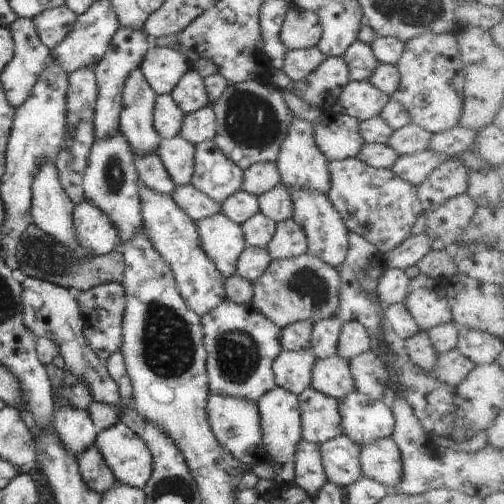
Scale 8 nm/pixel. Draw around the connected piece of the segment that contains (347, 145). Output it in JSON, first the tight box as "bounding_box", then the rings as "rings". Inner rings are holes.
{"bounding_box":[312,111,365,161],"rings":[[[324,111],[312,124],[314,142],[329,161],[354,158],[365,143],[360,136],[360,121],[348,115],[328,114]]]}

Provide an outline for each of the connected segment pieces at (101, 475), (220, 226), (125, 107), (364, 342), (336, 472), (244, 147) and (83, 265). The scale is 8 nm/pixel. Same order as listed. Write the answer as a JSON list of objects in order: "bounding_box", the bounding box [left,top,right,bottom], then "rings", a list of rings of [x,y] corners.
[{"bounding_box":[78,445,116,494],"rings":[[[92,445],[78,458],[78,466],[82,480],[90,490],[98,494],[108,492],[116,482],[114,475],[108,465],[103,461],[102,455],[97,447]]]},{"bounding_box":[195,213,247,276],"rings":[[[224,213],[213,214],[195,221],[199,246],[216,268],[225,276],[237,271],[237,260],[247,247],[242,227],[232,222]]]},{"bounding_box":[119,68,161,153],"rings":[[[139,68],[130,71],[124,81],[121,94],[121,113],[119,120],[119,132],[122,133],[134,153],[156,153],[158,143],[161,141],[159,134],[154,130],[153,108],[157,94],[146,82],[143,72]]]},{"bounding_box":[337,320,374,361],"rings":[[[357,320],[343,323],[339,334],[337,355],[349,361],[373,348],[374,338]]]},{"bounding_box":[319,434,362,489],"rings":[[[342,434],[319,446],[322,466],[328,481],[341,489],[362,478],[359,465],[361,446]]]},{"bounding_box":[211,60,293,171],"rings":[[[268,60],[266,66],[270,66],[270,70],[260,74],[258,78],[228,83],[222,96],[211,108],[215,114],[214,144],[243,171],[256,163],[275,162],[293,114],[283,92],[275,83],[276,68]]]},{"bounding_box":[15,223,125,293],"rings":[[[34,223],[23,230],[15,251],[18,269],[26,276],[50,281],[74,293],[106,283],[121,284],[125,271],[125,264],[118,250],[97,257],[79,257]]]}]

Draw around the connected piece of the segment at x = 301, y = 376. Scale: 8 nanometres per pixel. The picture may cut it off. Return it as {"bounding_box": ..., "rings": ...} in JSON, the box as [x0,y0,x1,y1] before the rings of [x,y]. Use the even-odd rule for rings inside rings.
{"bounding_box":[272,350,316,396],"rings":[[[313,350],[282,351],[272,363],[276,387],[298,396],[311,386],[312,367],[316,360]]]}

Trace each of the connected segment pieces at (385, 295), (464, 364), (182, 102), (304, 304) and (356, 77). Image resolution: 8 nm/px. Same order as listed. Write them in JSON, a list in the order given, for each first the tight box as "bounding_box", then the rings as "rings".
[{"bounding_box":[374,266,409,307],"rings":[[[392,266],[379,278],[374,292],[384,307],[394,306],[402,303],[409,293],[409,280],[403,267]]]},{"bounding_box":[430,348,476,387],"rings":[[[456,348],[437,356],[436,364],[431,370],[430,375],[436,380],[447,384],[448,387],[455,387],[467,377],[467,374],[475,366],[476,365],[472,361],[463,357]]]},{"bounding_box":[169,65,209,115],"rings":[[[191,65],[169,95],[185,115],[209,104],[204,79]]]},{"bounding_box":[252,254,339,328],"rings":[[[306,254],[289,259],[270,261],[264,274],[253,284],[252,306],[265,314],[280,328],[293,322],[317,321],[334,316],[339,305],[339,272],[316,258]]]},{"bounding_box":[341,41,378,81],"rings":[[[354,41],[341,56],[349,70],[351,81],[368,81],[378,61],[369,44]]]}]

